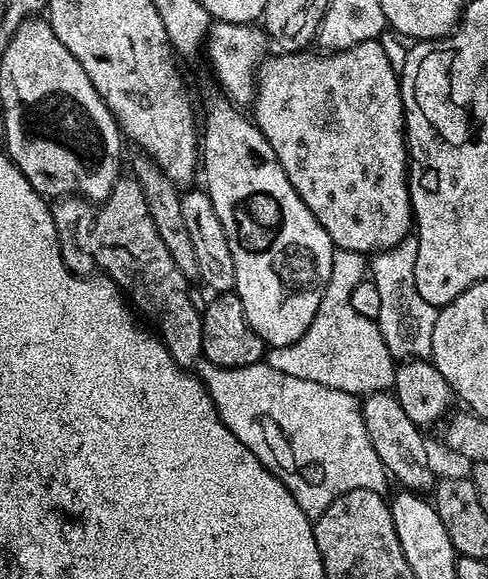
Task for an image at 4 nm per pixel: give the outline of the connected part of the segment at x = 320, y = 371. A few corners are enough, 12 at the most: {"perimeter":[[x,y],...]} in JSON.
{"perimeter":[[335,248],[308,331],[265,364],[355,395],[393,390],[378,322],[352,308],[367,254]]}

